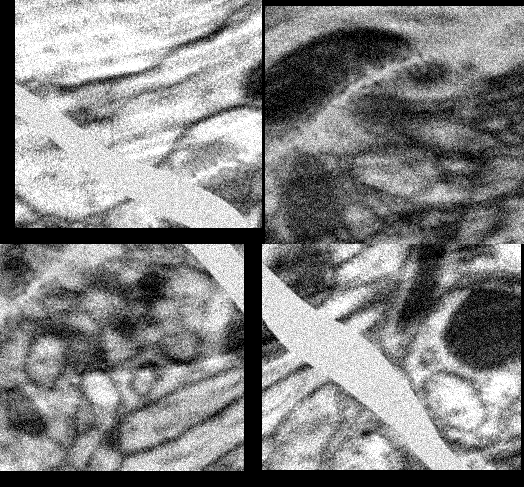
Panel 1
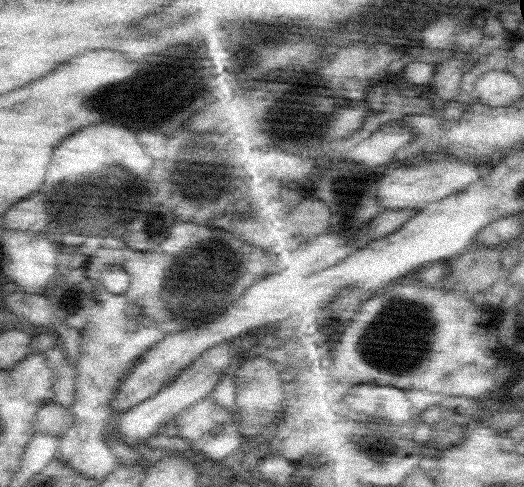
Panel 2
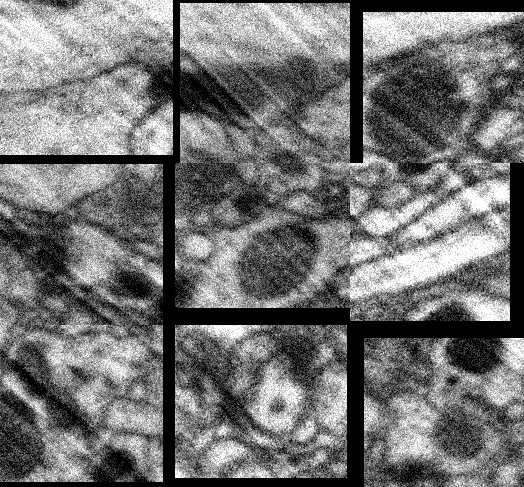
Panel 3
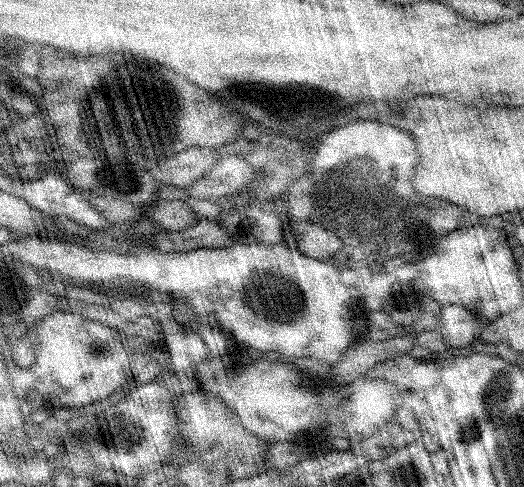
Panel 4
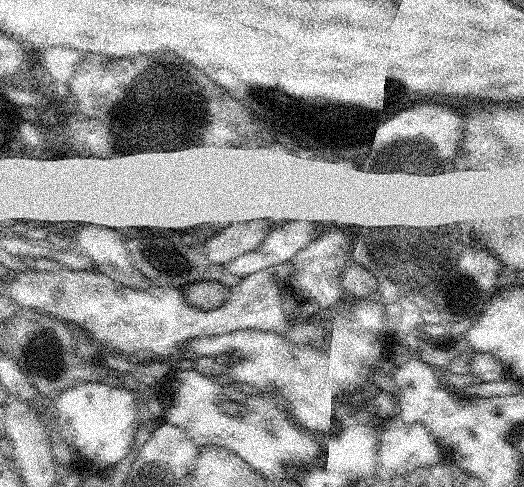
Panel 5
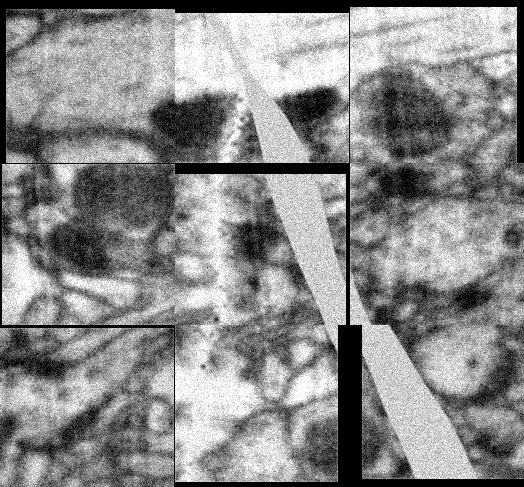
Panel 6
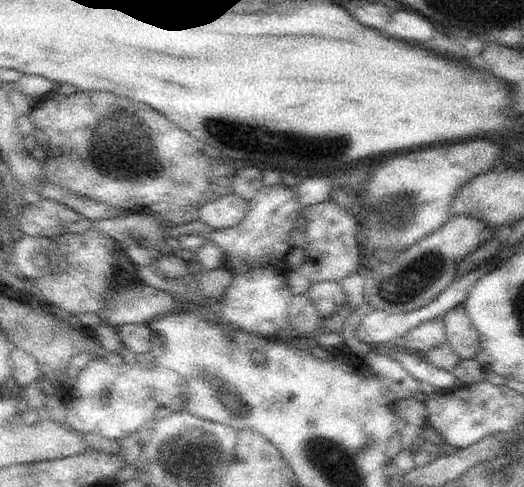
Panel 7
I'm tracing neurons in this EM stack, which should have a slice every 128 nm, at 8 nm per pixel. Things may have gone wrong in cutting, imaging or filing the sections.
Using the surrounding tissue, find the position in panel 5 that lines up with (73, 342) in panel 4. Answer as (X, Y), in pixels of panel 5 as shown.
(104, 407)

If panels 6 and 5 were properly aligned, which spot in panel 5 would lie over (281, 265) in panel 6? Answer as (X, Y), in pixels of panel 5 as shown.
(249, 302)

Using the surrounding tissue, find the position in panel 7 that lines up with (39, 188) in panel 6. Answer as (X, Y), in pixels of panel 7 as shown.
(466, 204)

